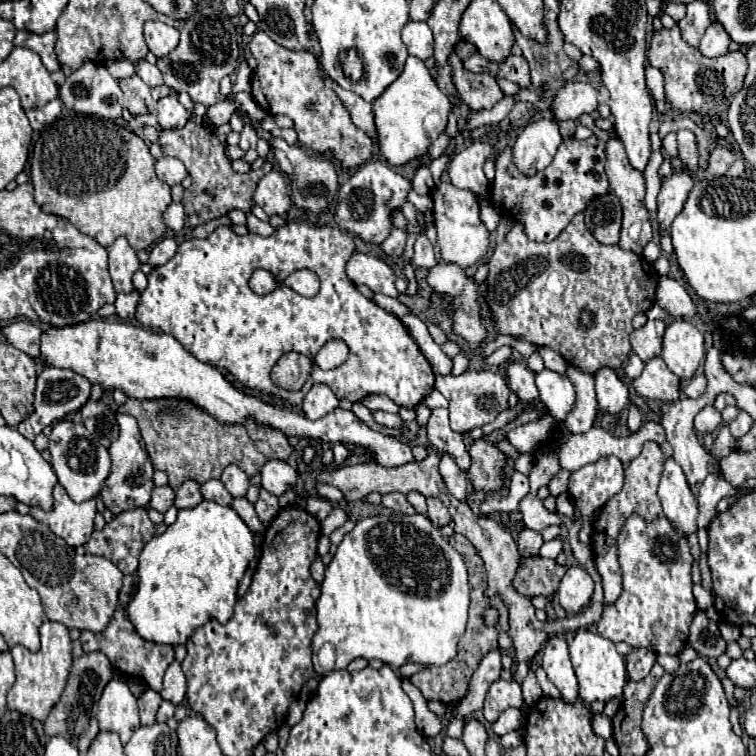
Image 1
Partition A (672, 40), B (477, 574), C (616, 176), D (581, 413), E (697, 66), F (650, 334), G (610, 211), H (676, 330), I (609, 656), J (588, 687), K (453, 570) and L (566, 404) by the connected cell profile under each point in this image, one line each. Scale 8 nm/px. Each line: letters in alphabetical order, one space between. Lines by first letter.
A E
B
C
D
F
G
H
I J
K
L

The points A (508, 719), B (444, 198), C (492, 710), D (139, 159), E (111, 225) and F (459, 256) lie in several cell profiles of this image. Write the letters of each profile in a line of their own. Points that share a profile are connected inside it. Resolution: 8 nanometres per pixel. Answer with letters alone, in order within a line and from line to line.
A
B F
C
D E

